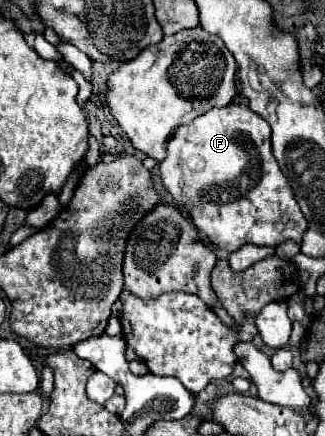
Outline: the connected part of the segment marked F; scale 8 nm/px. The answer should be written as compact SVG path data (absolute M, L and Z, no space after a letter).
M233 102L225 108L213 108L197 116L193 122L179 126L167 144L167 156L159 164L159 178L163 182L163 188L175 202L181 202L181 206L189 204L191 222L207 238L211 250L215 252L233 254L245 244L271 248L287 240L299 244L301 236L309 228L307 218L301 214L301 208L293 198L289 180L271 154L269 138L269 124L247 106Z

